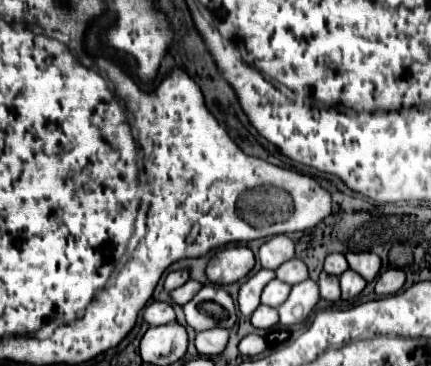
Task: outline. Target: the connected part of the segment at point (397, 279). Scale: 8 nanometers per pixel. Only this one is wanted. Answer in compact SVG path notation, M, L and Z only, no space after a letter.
M388 269L388 271L384 271L384 273L376 279L374 291L376 291L378 295L394 295L396 291L402 289L404 281L406 281L404 271L400 271L400 269Z

